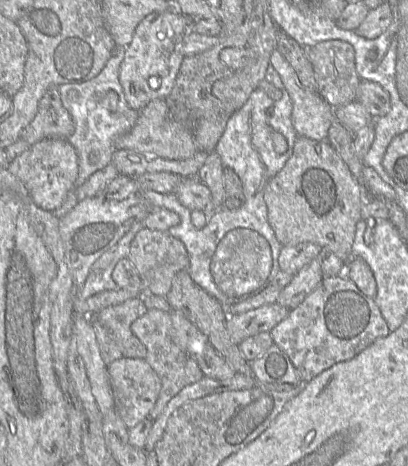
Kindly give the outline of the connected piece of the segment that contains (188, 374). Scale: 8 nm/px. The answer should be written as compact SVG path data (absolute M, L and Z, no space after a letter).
M148 308L146 313L131 324L132 333L145 345L146 362L157 373L161 380L161 390L158 399L150 411L148 418L157 419L168 402L185 386L195 383L205 375L198 366L195 358L179 348L171 336L171 314L157 308Z

